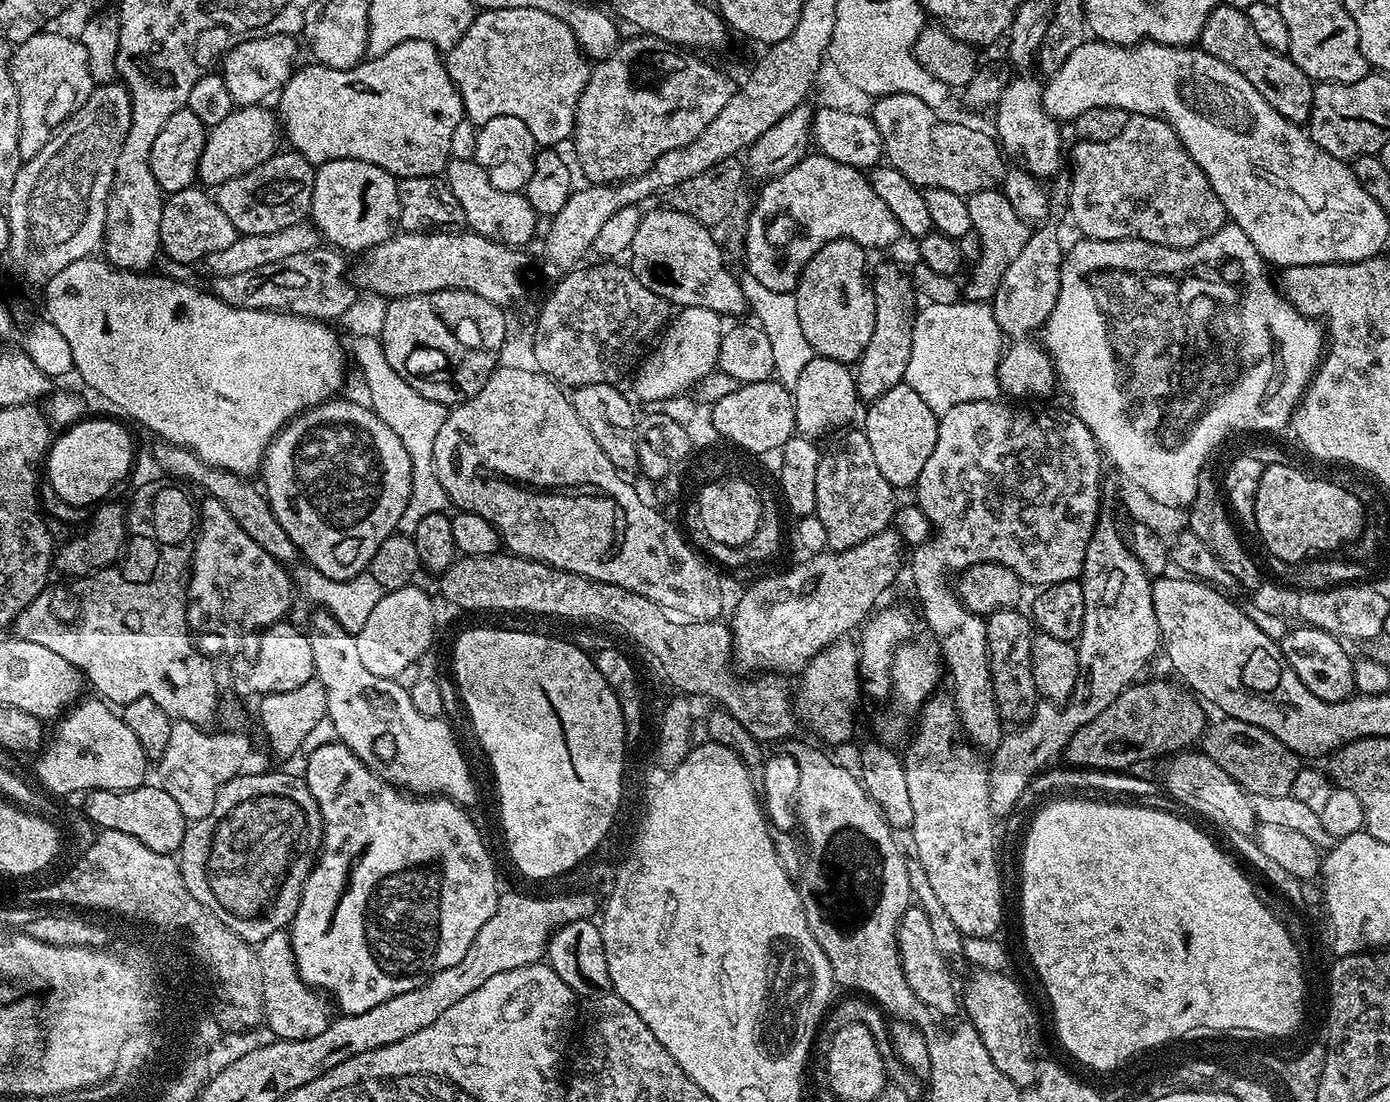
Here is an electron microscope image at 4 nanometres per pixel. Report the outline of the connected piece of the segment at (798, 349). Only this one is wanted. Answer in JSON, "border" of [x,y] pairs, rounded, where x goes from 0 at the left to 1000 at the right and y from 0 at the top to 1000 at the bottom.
{"border":[[[535,249],[532,251],[532,259],[535,264],[535,271],[540,283],[542,283],[543,293],[554,307],[554,314],[557,320],[557,341],[565,352],[569,354],[577,340],[580,328],[586,323],[583,310],[580,310],[580,303],[577,303],[577,295],[574,289],[574,278],[572,268],[569,265],[553,263],[548,260],[545,252]]]}

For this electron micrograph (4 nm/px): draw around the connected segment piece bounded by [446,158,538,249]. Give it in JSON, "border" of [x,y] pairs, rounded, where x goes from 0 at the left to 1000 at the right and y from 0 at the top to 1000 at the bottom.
{"border":[[[323,144],[321,162],[324,172],[327,172],[327,180],[329,180],[329,187],[332,187],[332,194],[335,194],[336,206],[339,210],[343,211],[345,214],[349,214],[359,221],[376,226],[377,221],[382,220],[383,213],[386,211],[386,202],[387,202],[386,191],[379,177],[358,172],[353,165],[350,154],[342,149],[341,144],[328,144]]]}

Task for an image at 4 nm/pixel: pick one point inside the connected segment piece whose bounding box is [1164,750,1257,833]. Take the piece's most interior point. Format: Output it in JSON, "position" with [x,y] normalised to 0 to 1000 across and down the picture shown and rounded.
{"position":[858,705]}

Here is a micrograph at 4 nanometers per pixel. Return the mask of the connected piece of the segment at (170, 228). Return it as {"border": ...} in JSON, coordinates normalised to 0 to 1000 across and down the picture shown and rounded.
{"border":[[[144,169],[123,175],[117,187],[117,205],[115,206],[115,228],[127,240],[141,240],[146,237],[154,227],[163,227],[171,213],[168,201],[163,198],[160,187],[155,185],[152,177]]]}

